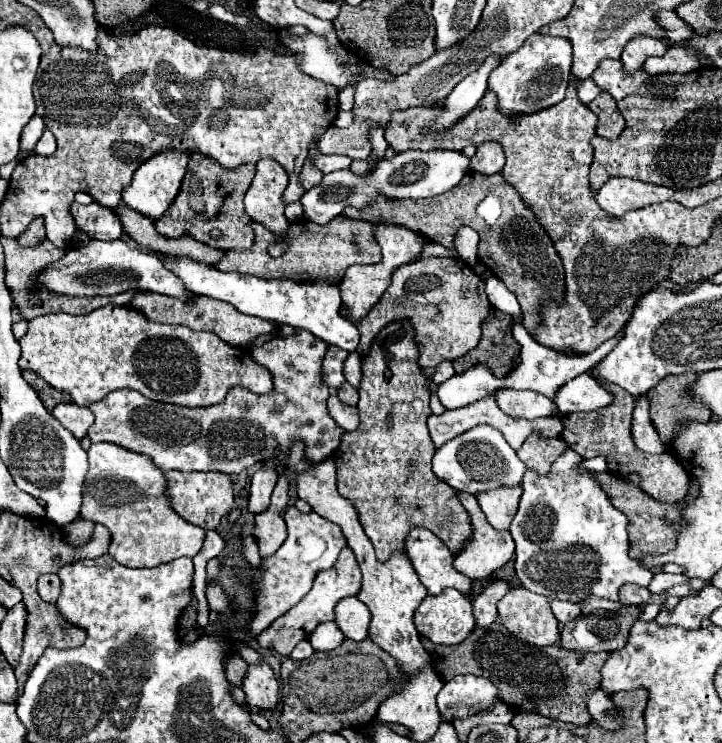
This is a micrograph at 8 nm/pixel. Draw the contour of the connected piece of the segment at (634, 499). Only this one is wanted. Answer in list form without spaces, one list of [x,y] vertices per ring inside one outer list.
[[[591,472],[593,478],[597,480],[597,484],[601,484],[601,488],[605,490],[605,494],[611,498],[613,506],[623,512],[629,520],[627,524],[627,532],[629,532],[629,556],[639,560],[641,556],[657,556],[657,554],[665,554],[669,550],[673,550],[677,546],[677,528],[681,528],[681,508],[685,506],[685,502],[693,500],[693,496],[697,496],[697,482],[691,480],[691,488],[689,494],[683,502],[679,504],[661,504],[649,496],[645,496],[637,486],[615,478],[609,472]]]

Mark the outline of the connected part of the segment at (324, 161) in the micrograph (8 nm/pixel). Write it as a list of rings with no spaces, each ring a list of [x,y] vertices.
[[[313,138],[311,146],[309,146],[309,152],[307,152],[307,158],[309,158],[309,162],[311,162],[315,168],[319,168],[323,174],[329,174],[329,172],[343,170],[343,168],[349,168],[349,166],[351,166],[353,160],[351,160],[349,156],[335,156],[335,154],[325,156],[325,154],[319,154],[319,152],[317,152],[317,142],[319,142],[319,138]]]

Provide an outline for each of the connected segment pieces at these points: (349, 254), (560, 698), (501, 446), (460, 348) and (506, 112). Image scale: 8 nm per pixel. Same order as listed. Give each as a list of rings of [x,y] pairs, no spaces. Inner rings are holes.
[[[345,216],[333,218],[325,226],[317,226],[309,220],[291,222],[289,230],[285,232],[289,250],[281,258],[271,258],[267,254],[267,246],[277,242],[277,234],[267,230],[263,224],[253,222],[255,242],[247,250],[225,250],[223,258],[213,264],[213,268],[219,268],[221,272],[241,272],[251,274],[257,278],[273,280],[273,278],[291,278],[291,280],[329,280],[331,284],[339,284],[345,276],[345,270],[353,264],[377,264],[381,260],[381,248],[375,242],[375,228],[369,222],[363,220],[349,220]]]
[[[497,620],[489,628],[475,628],[461,644],[441,646],[431,640],[421,640],[431,656],[433,668],[443,682],[457,674],[477,674],[493,680],[501,690],[503,700],[519,712],[535,710],[541,716],[585,726],[591,720],[587,710],[587,696],[601,686],[601,668],[607,662],[607,652],[573,652],[561,646],[531,646],[513,636]]]
[[[479,424],[477,428],[459,434],[457,438],[437,448],[433,454],[433,474],[457,492],[481,494],[501,486],[513,488],[521,484],[525,470],[527,466],[517,458],[515,450],[507,444],[503,434],[487,424]]]
[[[419,260],[399,266],[391,276],[391,284],[381,300],[369,310],[369,314],[355,322],[361,334],[357,352],[367,356],[375,336],[391,322],[409,320],[415,328],[415,342],[419,348],[417,364],[423,370],[439,366],[443,360],[455,360],[473,350],[481,338],[481,322],[491,312],[491,304],[485,294],[485,282],[463,260]]]
[[[541,34],[529,36],[517,54],[507,56],[489,76],[489,90],[497,96],[497,110],[505,118],[517,118],[545,110],[563,100],[571,78],[571,58],[569,40]]]

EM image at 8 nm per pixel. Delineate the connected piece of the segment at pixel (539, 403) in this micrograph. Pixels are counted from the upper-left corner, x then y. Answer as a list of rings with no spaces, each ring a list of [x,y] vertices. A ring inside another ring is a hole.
[[[495,390],[499,408],[513,418],[535,420],[539,417],[558,415],[555,403],[531,390]]]

